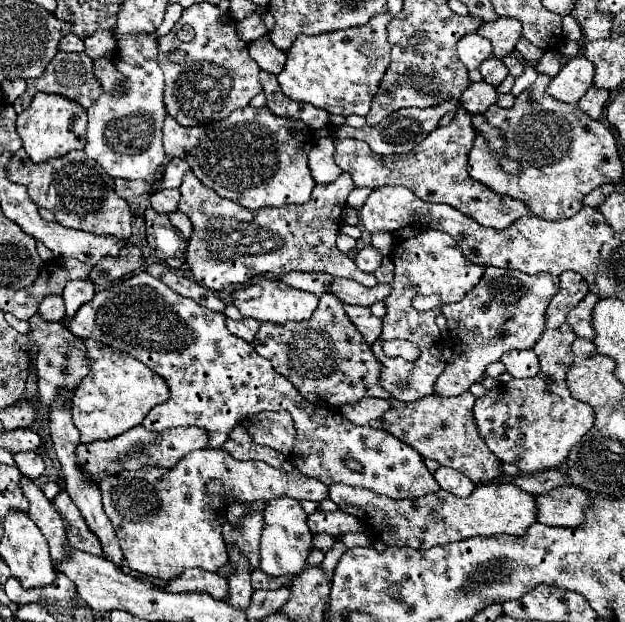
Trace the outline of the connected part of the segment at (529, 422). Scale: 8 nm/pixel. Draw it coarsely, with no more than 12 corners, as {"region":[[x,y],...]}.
{"region":[[559,279],[533,347],[541,371],[473,407],[479,433],[521,473],[559,467],[595,421],[565,371],[567,315],[589,293]]}

